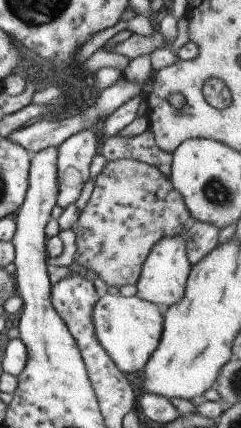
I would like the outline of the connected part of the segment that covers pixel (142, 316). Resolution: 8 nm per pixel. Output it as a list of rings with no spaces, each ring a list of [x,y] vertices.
[[[109,290],[105,296],[97,299],[93,308],[93,330],[101,348],[109,354],[115,366],[125,374],[143,372],[151,354],[159,346],[164,329],[164,310],[157,304],[141,300],[139,296],[121,296],[119,290]]]

